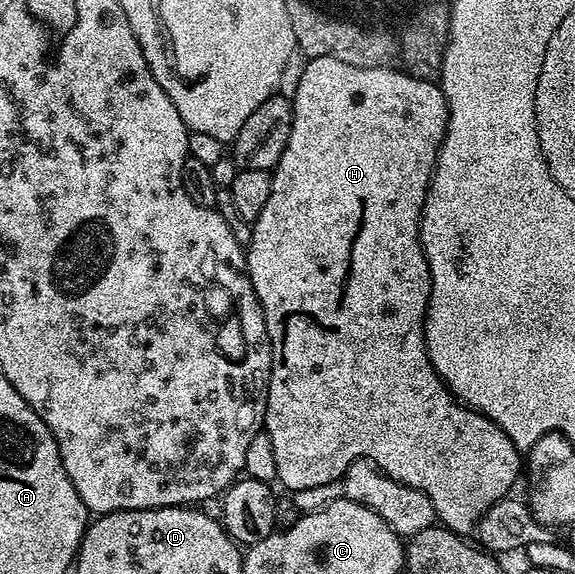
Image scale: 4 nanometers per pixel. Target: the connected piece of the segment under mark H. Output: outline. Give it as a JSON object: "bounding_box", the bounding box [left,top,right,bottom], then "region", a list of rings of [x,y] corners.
{"bounding_box":[245,56,521,537],"region":[[[319,56],[306,60],[303,65],[293,94],[295,112],[289,145],[285,145],[285,153],[281,153],[281,161],[275,166],[269,201],[265,209],[261,209],[261,217],[255,219],[251,244],[245,249],[247,276],[263,310],[267,336],[271,339],[271,376],[263,427],[269,441],[273,441],[273,458],[277,460],[275,478],[288,487],[288,492],[294,493],[313,486],[338,483],[354,459],[372,459],[386,475],[393,477],[393,481],[421,489],[421,493],[433,501],[436,520],[459,536],[467,537],[470,531],[472,534],[478,528],[480,517],[492,505],[514,492],[511,490],[519,479],[521,453],[505,432],[489,421],[489,417],[455,398],[427,356],[423,323],[427,320],[431,296],[431,270],[419,240],[419,220],[423,217],[423,203],[431,185],[435,159],[447,133],[447,102],[443,89],[438,82],[418,79],[403,69],[394,71],[395,67],[391,65],[358,68],[337,56]]]}

